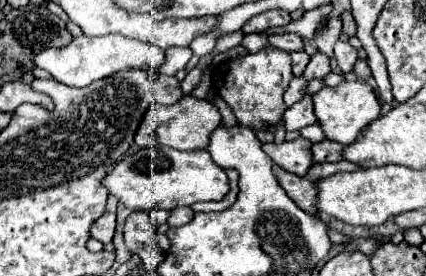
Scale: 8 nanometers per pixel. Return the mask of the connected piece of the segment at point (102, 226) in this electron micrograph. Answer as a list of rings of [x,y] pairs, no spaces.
[[[102,214],[90,228],[92,238],[100,240],[102,244],[112,242],[114,236],[114,228],[116,228],[116,214]]]

